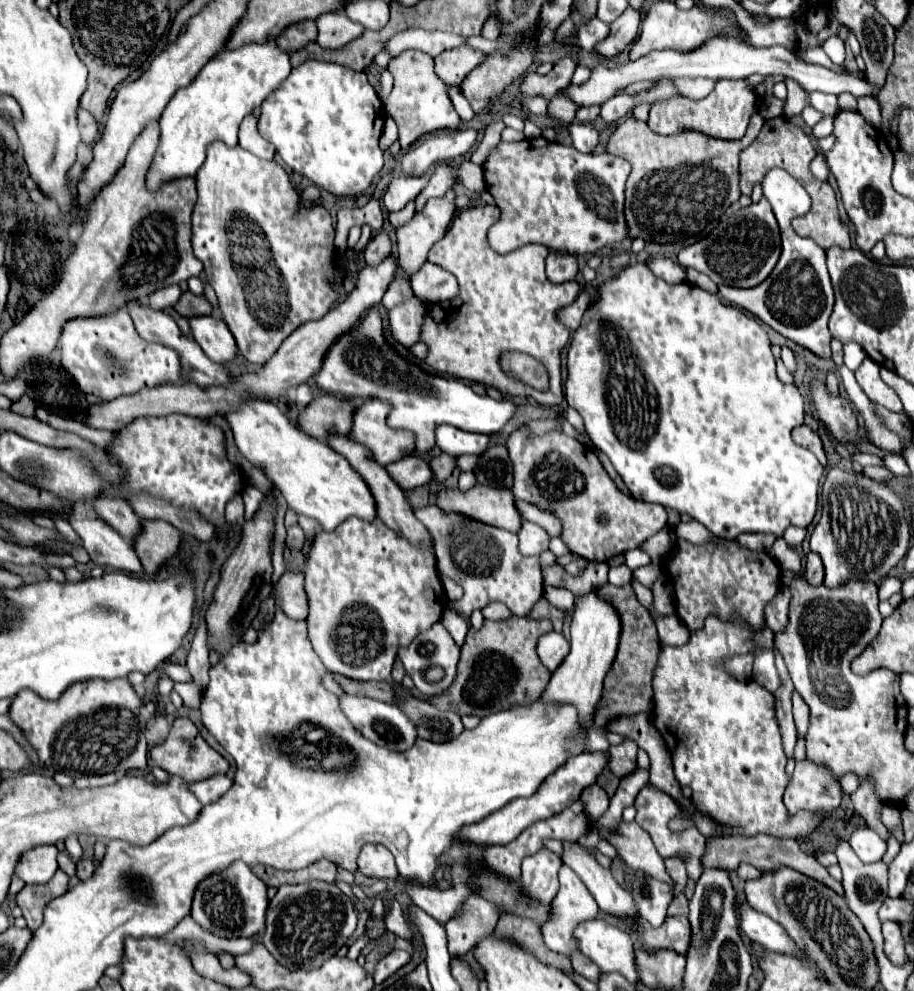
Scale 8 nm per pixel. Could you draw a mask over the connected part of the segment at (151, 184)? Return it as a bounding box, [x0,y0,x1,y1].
[147,42,289,192]

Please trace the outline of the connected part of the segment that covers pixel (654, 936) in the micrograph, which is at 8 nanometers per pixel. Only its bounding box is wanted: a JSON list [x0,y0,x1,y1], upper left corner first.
[643,916,691,954]

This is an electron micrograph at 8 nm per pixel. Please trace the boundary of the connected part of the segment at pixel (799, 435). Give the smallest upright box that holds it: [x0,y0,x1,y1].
[793,424,827,466]

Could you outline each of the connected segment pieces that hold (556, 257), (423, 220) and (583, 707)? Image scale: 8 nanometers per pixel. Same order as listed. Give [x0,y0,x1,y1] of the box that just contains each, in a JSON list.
[[547,252,577,282],[397,190,455,276],[539,590,621,730]]

